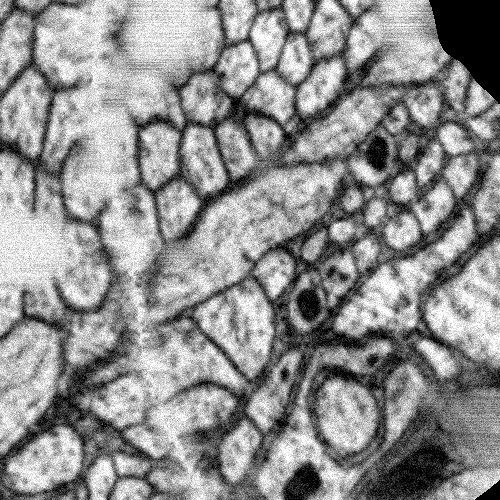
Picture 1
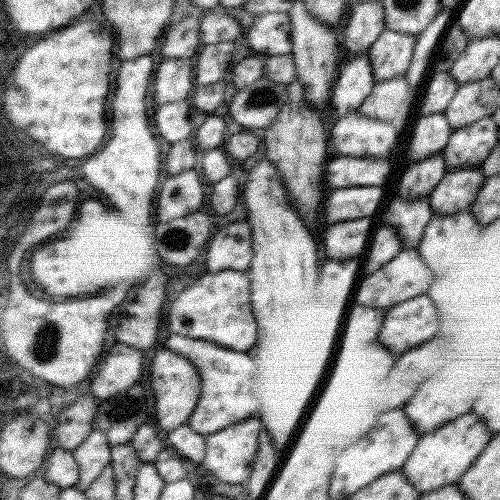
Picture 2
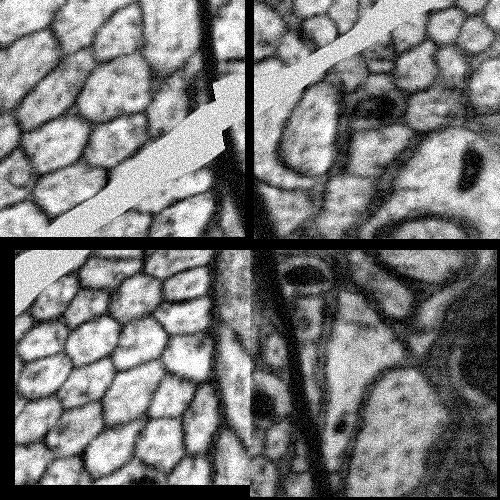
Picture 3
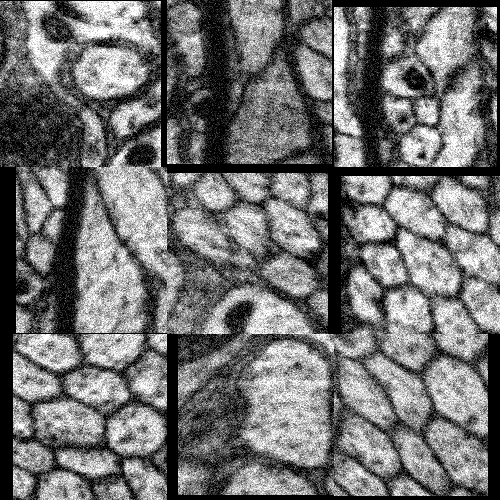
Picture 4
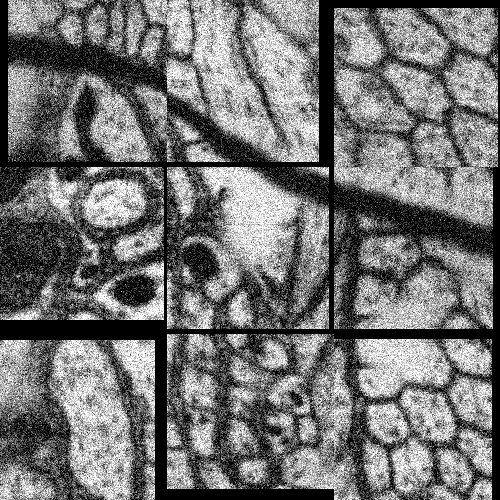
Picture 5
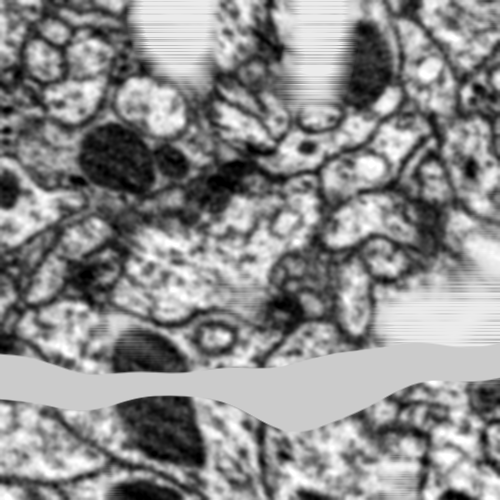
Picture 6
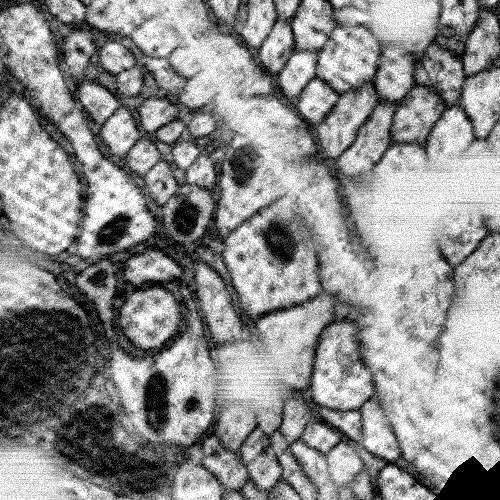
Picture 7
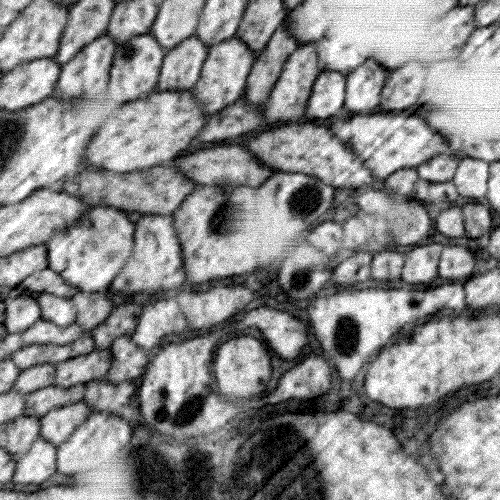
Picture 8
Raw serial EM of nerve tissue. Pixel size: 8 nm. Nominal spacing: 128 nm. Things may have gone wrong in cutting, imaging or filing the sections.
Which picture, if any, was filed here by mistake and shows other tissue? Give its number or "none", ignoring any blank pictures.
6

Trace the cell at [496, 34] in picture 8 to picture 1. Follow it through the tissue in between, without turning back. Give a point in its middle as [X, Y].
[326, 32]

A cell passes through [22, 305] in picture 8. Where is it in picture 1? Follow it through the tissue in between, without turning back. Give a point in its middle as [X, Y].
[101, 477]

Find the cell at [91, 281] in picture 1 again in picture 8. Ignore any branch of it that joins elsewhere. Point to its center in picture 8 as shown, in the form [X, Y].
[135, 70]

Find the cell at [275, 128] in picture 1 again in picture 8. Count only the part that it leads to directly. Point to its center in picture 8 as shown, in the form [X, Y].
[364, 85]

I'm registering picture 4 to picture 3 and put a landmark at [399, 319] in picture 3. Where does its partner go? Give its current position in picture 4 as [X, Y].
[109, 143]

